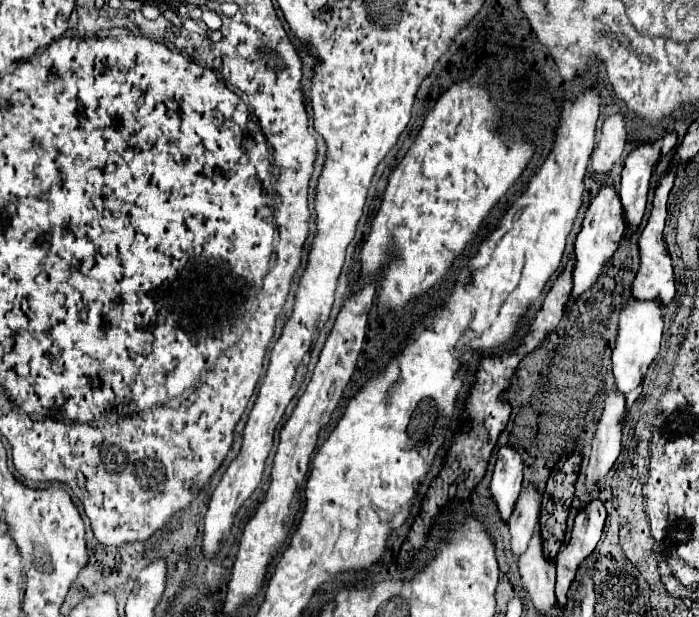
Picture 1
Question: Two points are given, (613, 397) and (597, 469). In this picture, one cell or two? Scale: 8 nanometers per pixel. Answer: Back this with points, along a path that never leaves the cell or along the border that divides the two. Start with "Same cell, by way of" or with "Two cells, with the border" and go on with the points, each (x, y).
Same cell, by way of (598, 469)

